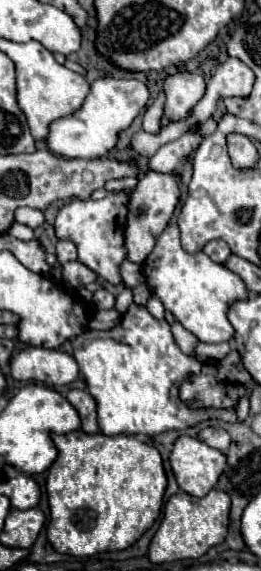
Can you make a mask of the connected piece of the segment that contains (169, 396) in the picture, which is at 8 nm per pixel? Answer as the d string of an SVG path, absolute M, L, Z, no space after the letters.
M130 304L126 314L122 316L122 322L116 328L106 330L106 332L98 332L98 330L84 332L72 340L72 346L74 346L74 358L84 374L88 392L94 396L94 400L98 404L98 424L106 436L116 436L116 434L156 436L156 434L164 434L170 430L186 430L190 426L198 426L210 418L236 422L234 410L214 410L214 408L192 410L178 398L180 382L190 372L200 372L202 364L194 356L186 356L180 352L178 344L172 338L168 322L152 318L150 312L146 310L146 306Z

